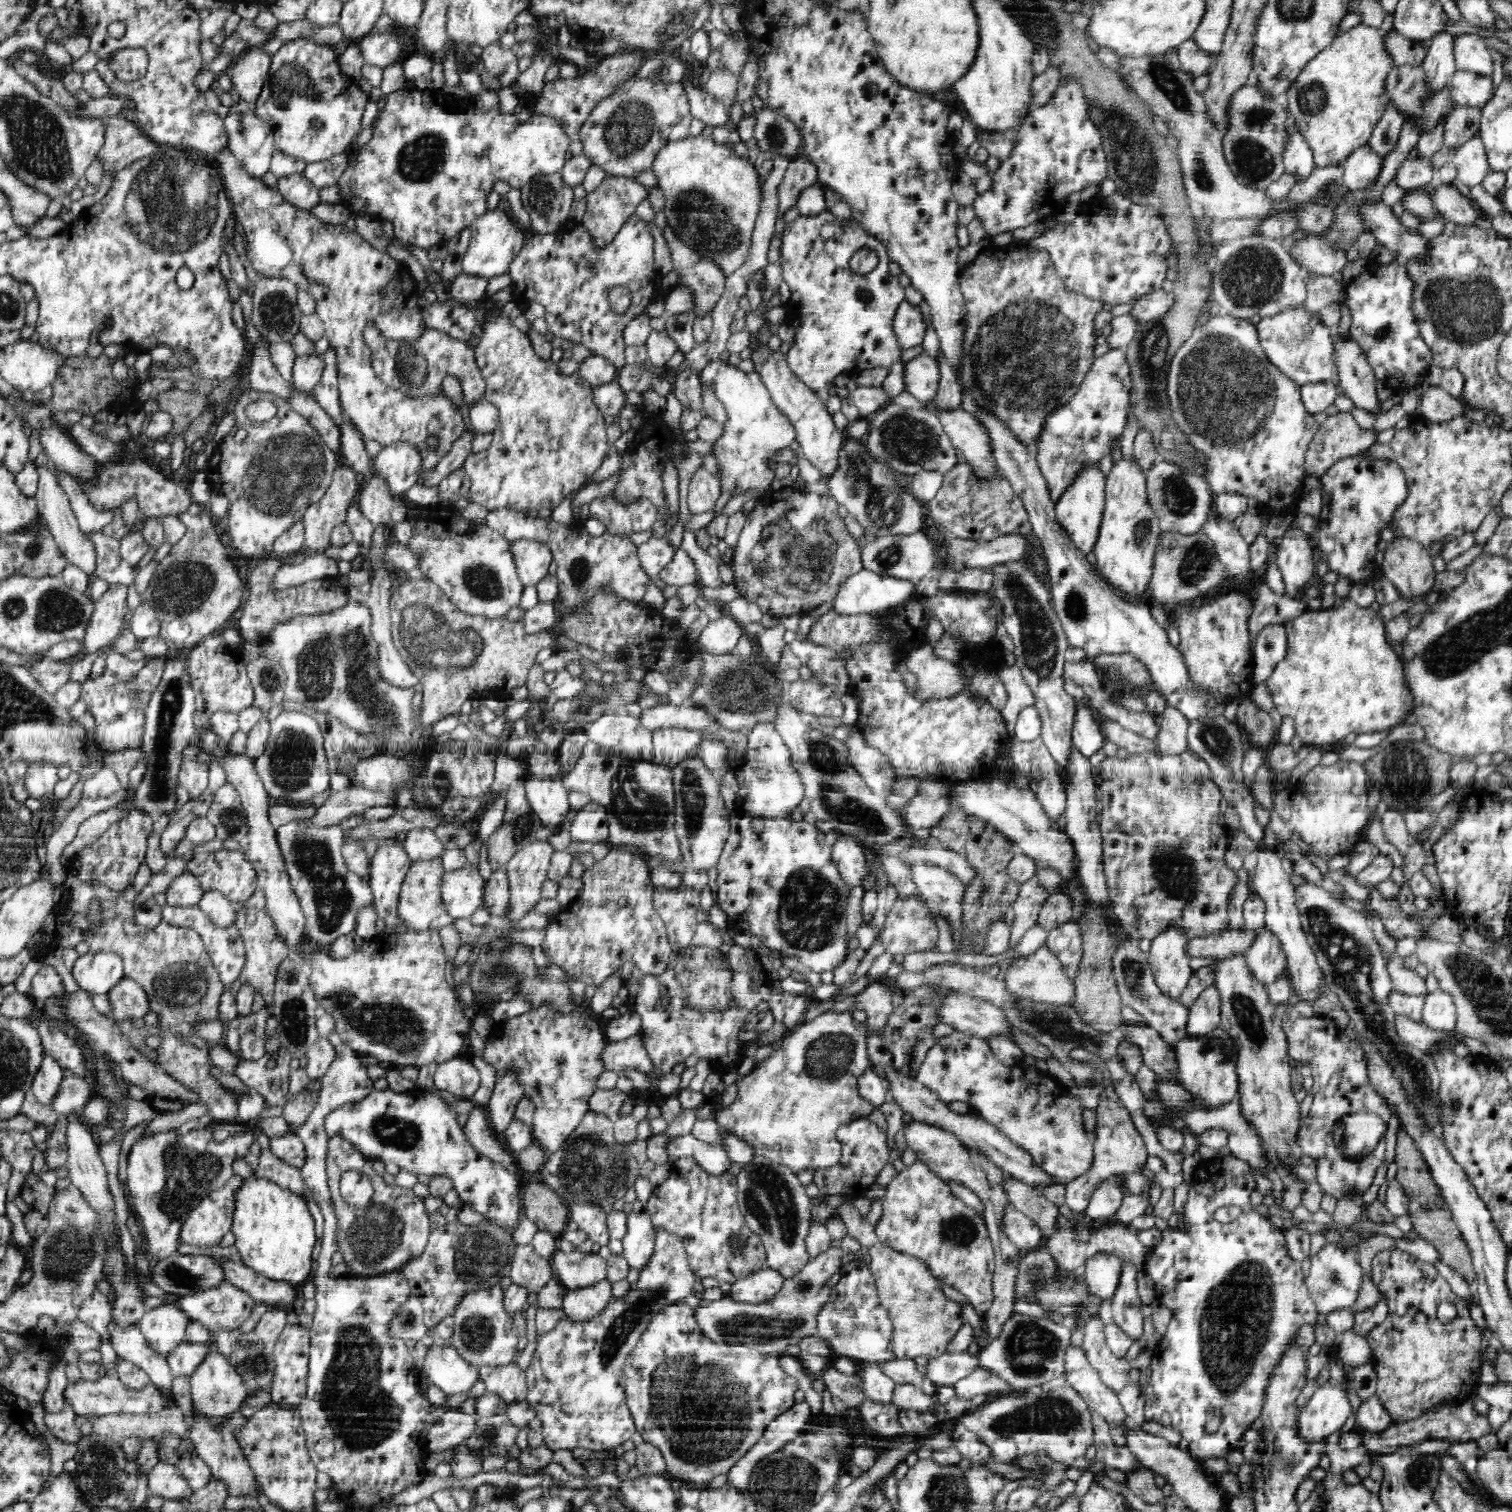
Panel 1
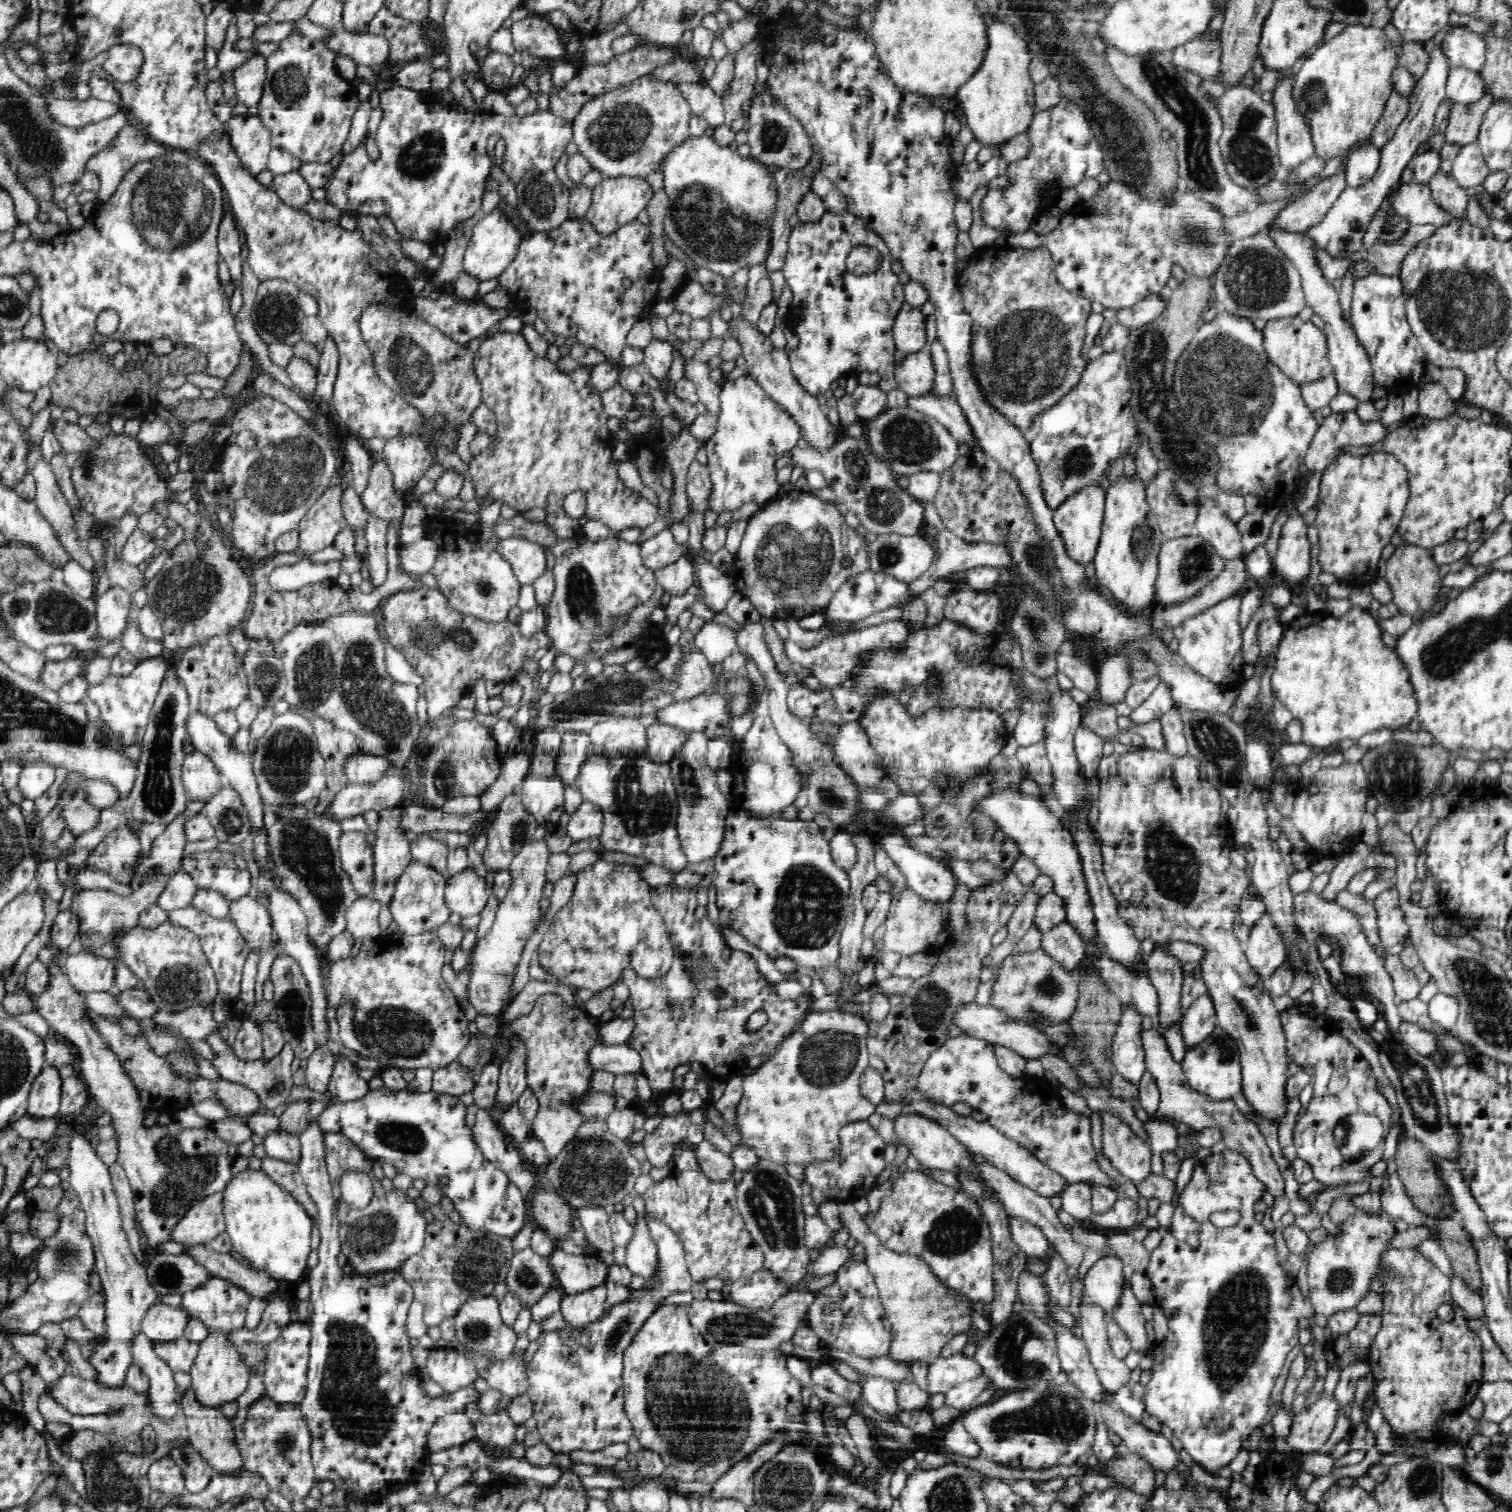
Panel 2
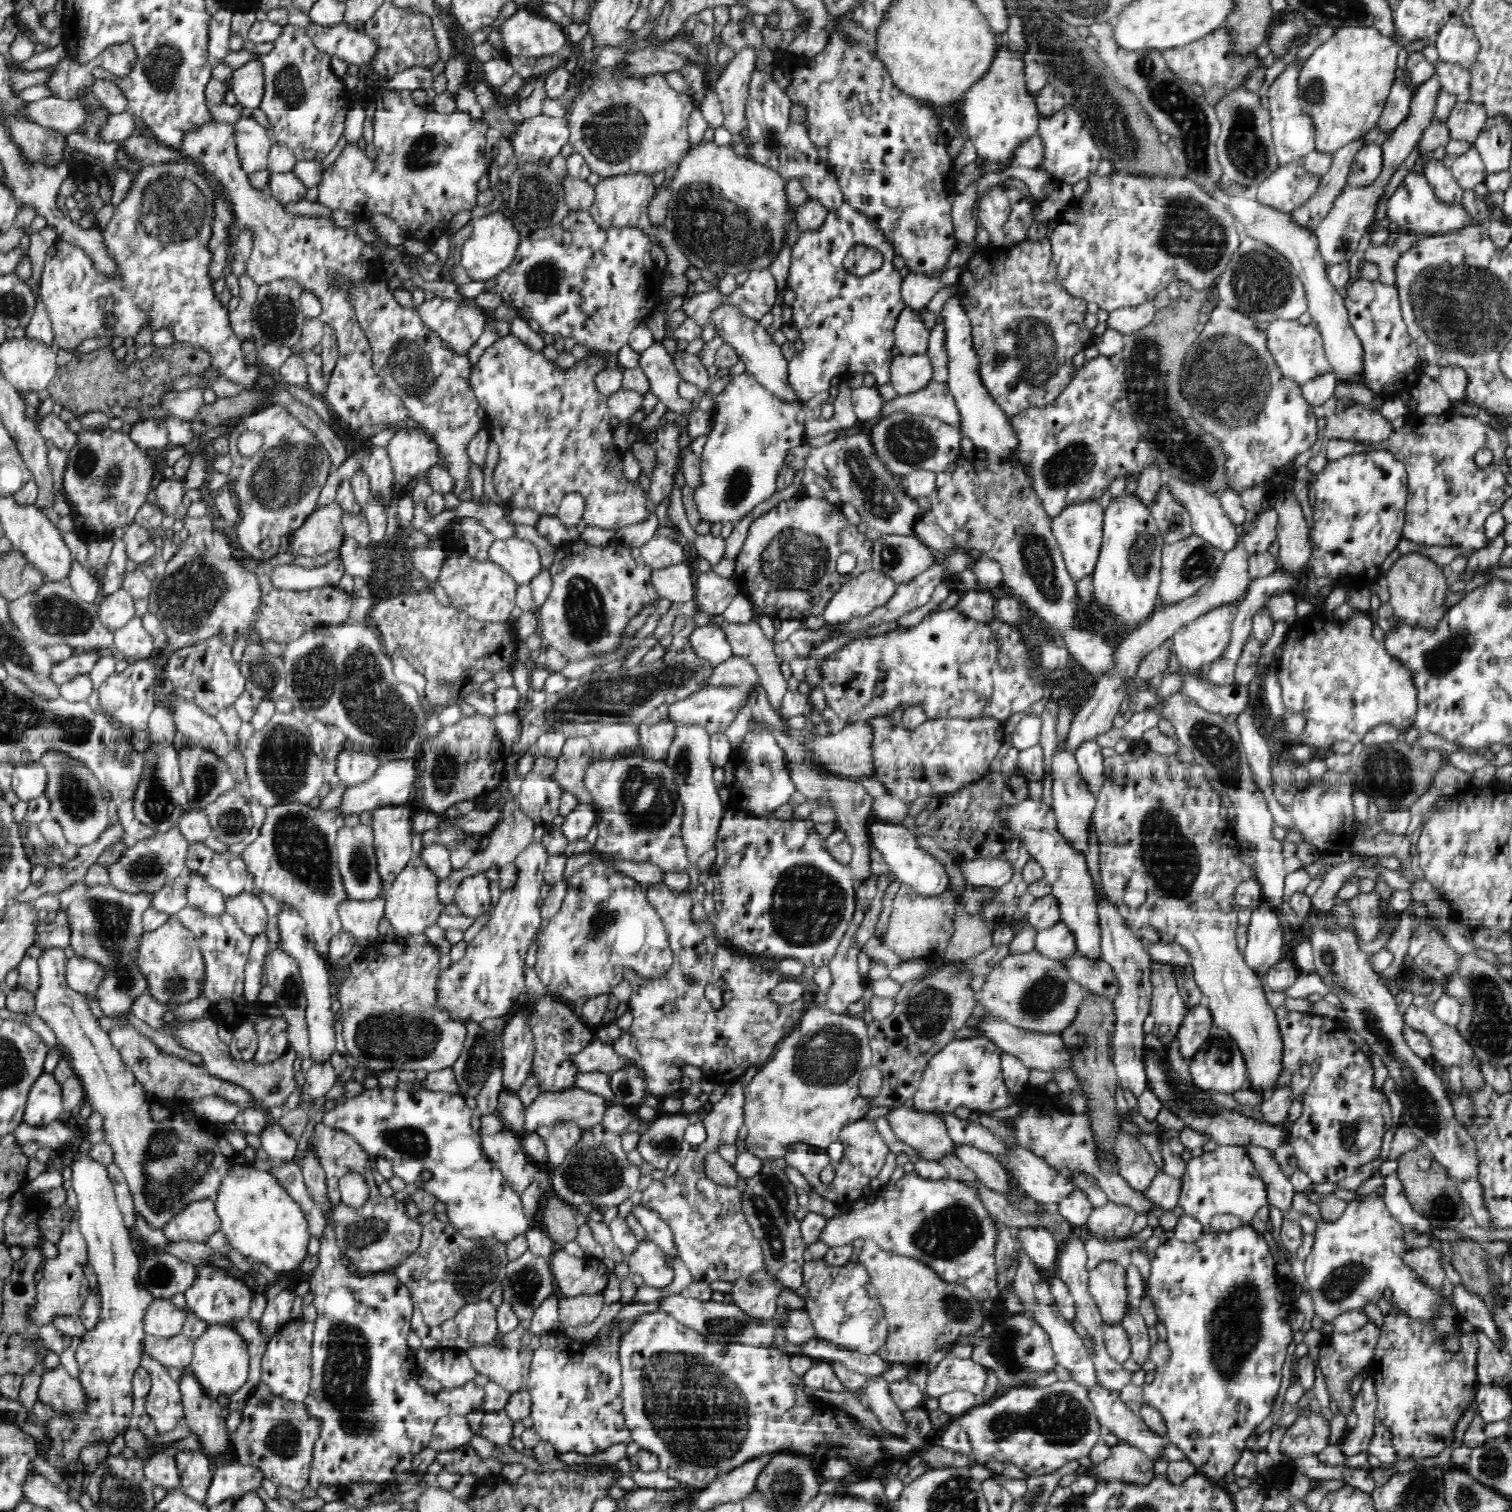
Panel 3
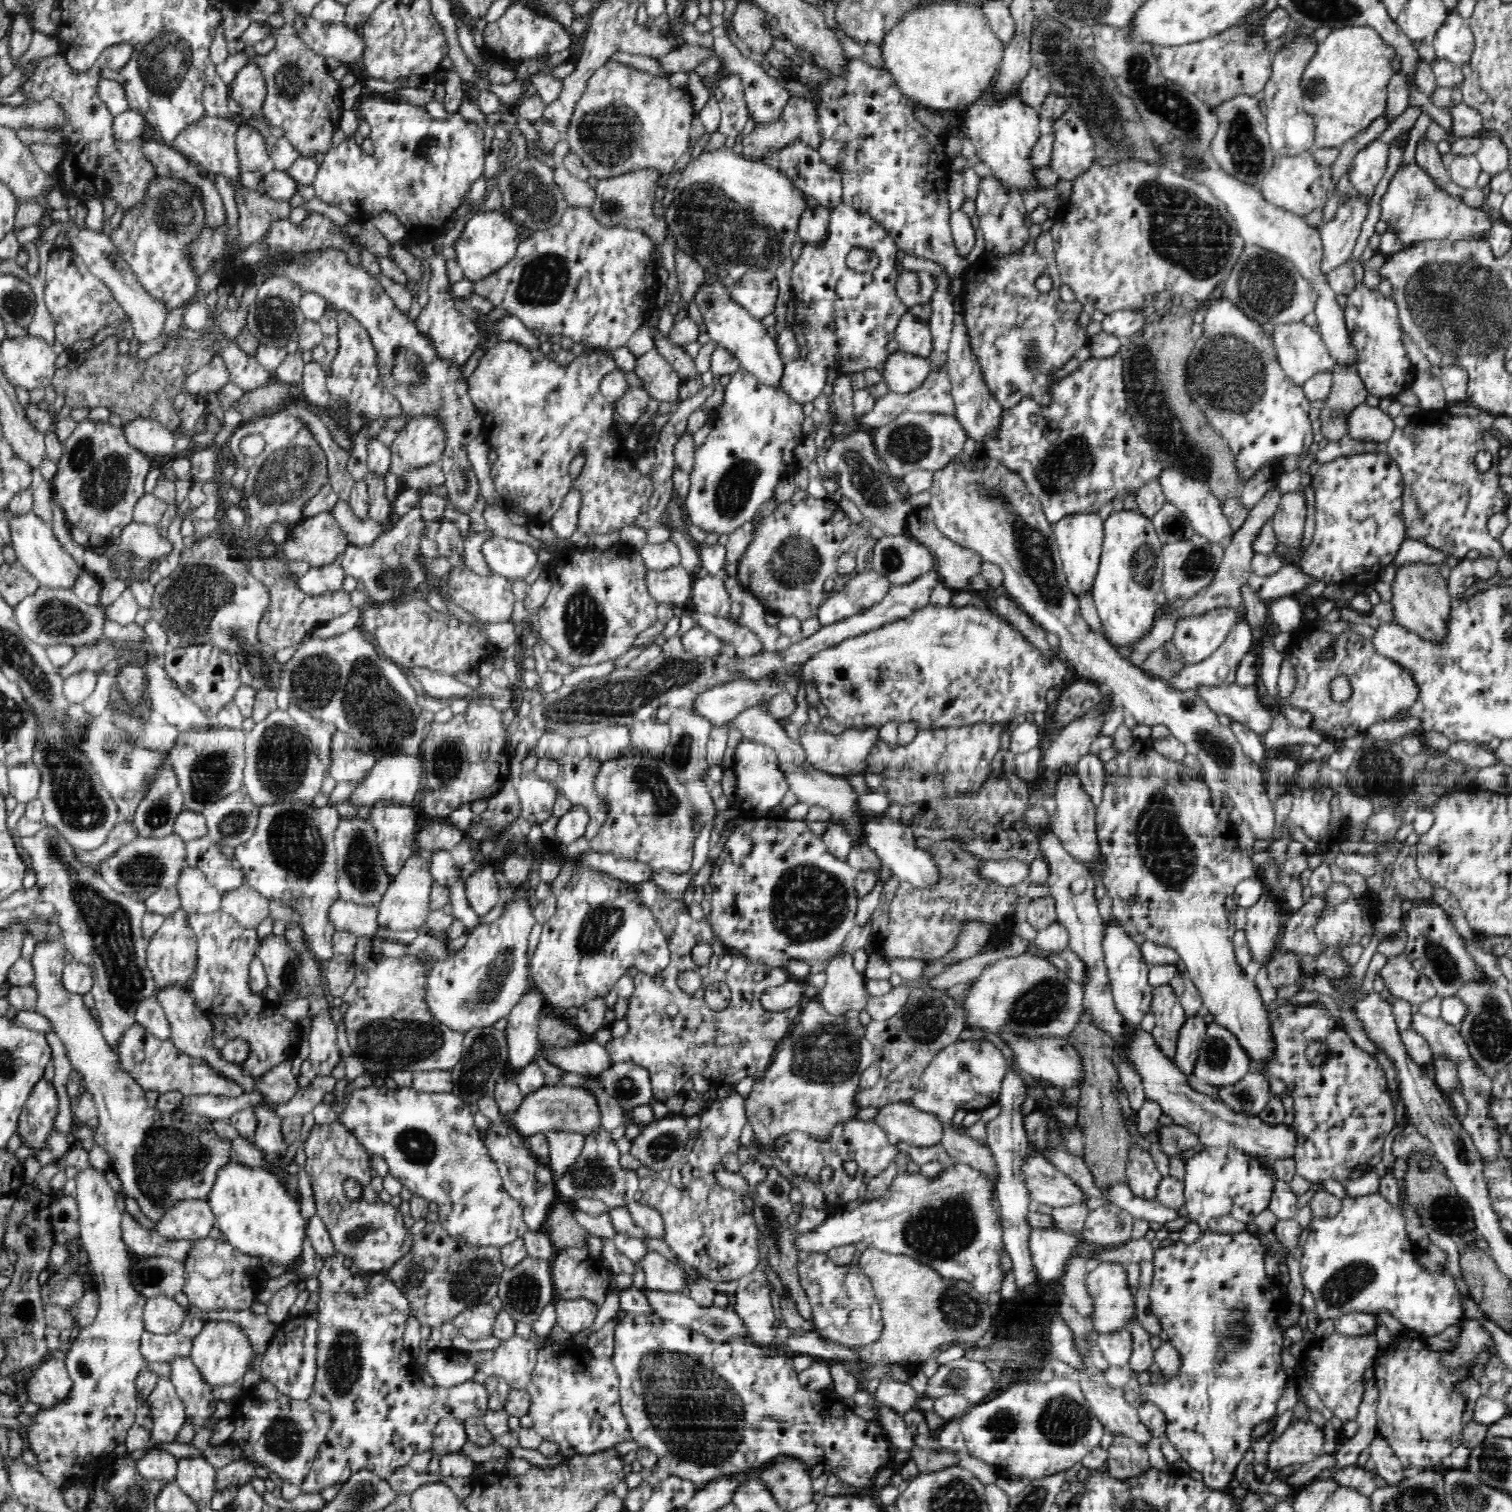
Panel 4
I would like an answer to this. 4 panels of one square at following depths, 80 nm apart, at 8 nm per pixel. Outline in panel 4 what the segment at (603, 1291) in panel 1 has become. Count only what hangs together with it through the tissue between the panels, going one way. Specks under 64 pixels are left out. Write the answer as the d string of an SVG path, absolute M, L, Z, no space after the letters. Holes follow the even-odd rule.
M586 1297L560 1299L555 1306L558 1324L570 1334L582 1332L590 1327L599 1309L596 1301L588 1300Z

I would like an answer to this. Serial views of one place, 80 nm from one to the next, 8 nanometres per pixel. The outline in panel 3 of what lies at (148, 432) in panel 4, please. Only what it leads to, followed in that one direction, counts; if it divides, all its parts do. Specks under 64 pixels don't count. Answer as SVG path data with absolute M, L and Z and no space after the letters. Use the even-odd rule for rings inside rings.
M137 418L129 433L130 439L144 450L166 451L171 447L169 433L160 420Z

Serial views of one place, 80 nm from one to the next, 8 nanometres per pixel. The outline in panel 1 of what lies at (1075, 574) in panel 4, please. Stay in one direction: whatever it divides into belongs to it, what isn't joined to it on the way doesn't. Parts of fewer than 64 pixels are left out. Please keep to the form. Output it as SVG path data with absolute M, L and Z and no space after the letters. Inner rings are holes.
M1098 465L1084 466L1071 486L1055 504L1058 524L1065 529L1074 546L1085 556L1094 550L1105 510L1106 479Z

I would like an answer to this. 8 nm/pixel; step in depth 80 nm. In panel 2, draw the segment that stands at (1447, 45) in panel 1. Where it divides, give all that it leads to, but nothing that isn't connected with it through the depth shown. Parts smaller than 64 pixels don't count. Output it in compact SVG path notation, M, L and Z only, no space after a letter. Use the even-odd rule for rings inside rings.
M1441 46L1431 55L1430 62L1425 70L1425 74L1420 78L1415 94L1410 96L1409 110L1406 118L1398 125L1394 136L1381 148L1381 159L1376 174L1366 184L1347 187L1340 193L1336 202L1329 208L1325 218L1312 228L1306 231L1306 235L1334 258L1350 259L1352 254L1360 250L1362 237L1366 232L1380 204L1389 194L1390 189L1400 179L1402 170L1408 166L1417 152L1417 148L1428 139L1435 122L1436 110L1439 104L1445 100L1446 86L1448 82L1448 69L1450 64L1447 56L1442 52Z

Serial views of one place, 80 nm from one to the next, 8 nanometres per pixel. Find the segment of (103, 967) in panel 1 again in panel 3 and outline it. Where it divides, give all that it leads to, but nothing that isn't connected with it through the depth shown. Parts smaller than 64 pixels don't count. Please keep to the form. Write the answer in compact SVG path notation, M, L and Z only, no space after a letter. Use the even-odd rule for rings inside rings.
M75 956L67 960L66 981L70 989L86 996L104 982L104 969L97 962Z

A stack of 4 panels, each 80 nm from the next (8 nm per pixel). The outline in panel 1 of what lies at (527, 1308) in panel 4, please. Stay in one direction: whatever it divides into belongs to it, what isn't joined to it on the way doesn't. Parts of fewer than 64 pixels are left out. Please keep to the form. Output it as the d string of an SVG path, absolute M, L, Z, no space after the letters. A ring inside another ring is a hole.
M533 1244L516 1245L511 1262L510 1280L518 1286L523 1286L528 1293L540 1292L546 1282L552 1280L553 1268L551 1261L540 1257Z

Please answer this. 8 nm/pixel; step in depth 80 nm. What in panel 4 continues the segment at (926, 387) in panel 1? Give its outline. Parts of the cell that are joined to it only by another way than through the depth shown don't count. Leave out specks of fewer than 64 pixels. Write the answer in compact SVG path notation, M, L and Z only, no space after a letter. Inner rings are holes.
M898 350L885 362L884 384L892 392L908 394L922 386L931 368L929 358Z

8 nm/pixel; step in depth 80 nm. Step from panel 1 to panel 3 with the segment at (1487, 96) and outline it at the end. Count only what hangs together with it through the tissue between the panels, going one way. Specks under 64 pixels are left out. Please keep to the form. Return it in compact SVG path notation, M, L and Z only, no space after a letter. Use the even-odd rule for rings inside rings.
M1440 60L1434 65L1443 92L1448 95L1456 95L1459 100L1467 100L1470 95L1470 80L1472 80L1469 69Z

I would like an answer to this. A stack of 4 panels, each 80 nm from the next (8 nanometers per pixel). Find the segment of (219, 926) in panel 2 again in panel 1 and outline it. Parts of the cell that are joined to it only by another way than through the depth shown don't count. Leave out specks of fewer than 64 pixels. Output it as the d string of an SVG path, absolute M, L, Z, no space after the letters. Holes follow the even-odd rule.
M165 905L162 907L162 919L162 922L172 926L189 927L201 937L207 954L210 956L218 975L222 978L224 991L229 990L239 980L245 966L246 954L242 936L236 926L228 926L228 928L217 926L198 906L183 908Z

